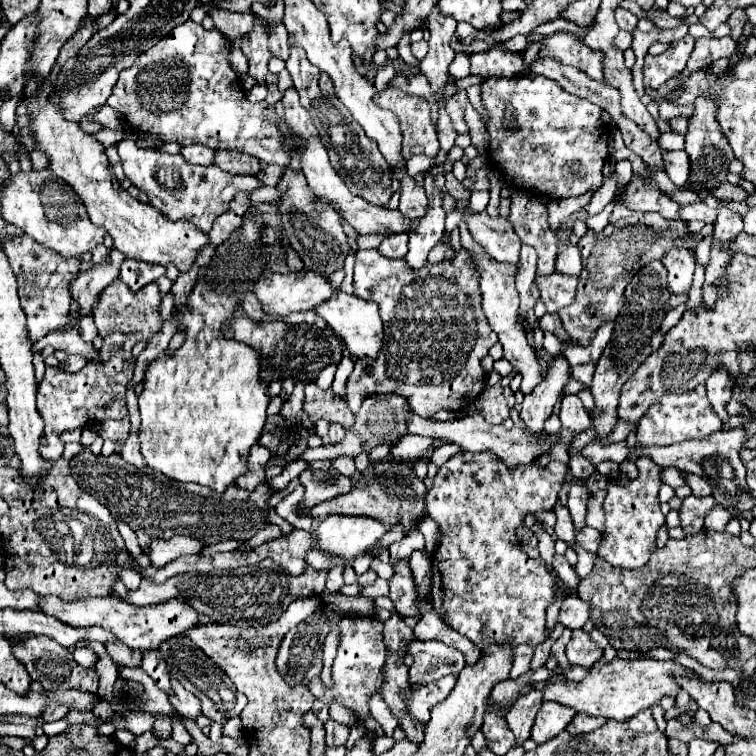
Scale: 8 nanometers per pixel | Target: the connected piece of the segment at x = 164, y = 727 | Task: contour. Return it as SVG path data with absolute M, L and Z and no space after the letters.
M156 713L156 715L154 715L154 727L152 727L152 733L154 733L156 737L162 737L162 739L172 737L172 719L170 719L168 715Z

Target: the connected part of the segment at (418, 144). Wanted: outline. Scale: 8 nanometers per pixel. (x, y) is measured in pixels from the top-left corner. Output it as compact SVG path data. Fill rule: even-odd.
M388 87L384 93L376 95L376 103L390 109L400 119L400 129L404 135L404 157L410 159L416 153L436 157L440 151L436 129L430 123L430 107L424 97L410 95L396 87Z

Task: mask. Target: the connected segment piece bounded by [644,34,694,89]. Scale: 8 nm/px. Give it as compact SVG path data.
M688 34L678 43L670 43L666 53L656 57L648 55L644 63L644 87L656 89L670 77L684 71L692 49L694 49L694 39Z

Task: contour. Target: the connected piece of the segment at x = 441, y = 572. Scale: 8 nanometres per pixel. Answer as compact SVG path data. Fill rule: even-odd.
M464 451L454 455L438 469L434 485L426 495L426 511L440 525L444 535L440 547L432 555L432 607L444 623L466 635L476 647L486 649L488 645L496 643L508 643L512 647L526 643L536 647L538 643L546 641L544 623L548 605L556 601L558 591L570 595L570 587L558 575L550 573L542 559L530 559L516 539L516 527L524 523L526 513L536 513L542 507L548 511L554 507L566 473L568 463L560 461L550 461L550 465L544 469L534 465L510 469L488 451Z

